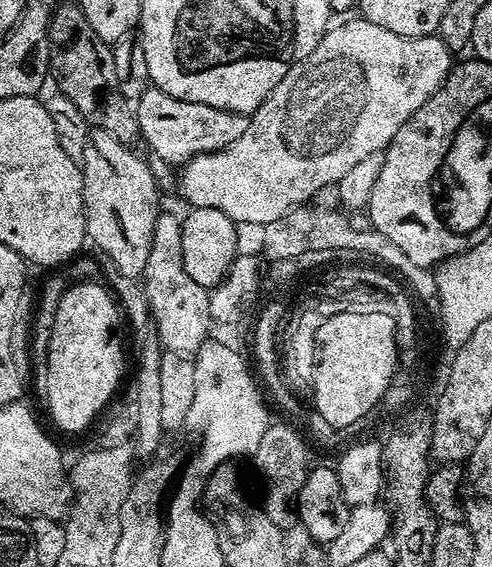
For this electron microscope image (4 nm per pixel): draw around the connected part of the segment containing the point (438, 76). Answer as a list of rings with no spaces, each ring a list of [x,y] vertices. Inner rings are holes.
[[[352,19],[341,20],[344,21],[341,25],[333,24],[318,43],[318,47],[314,47],[314,51],[310,51],[310,55],[299,58],[292,68],[286,71],[282,83],[278,83],[278,87],[274,87],[274,91],[270,91],[266,104],[257,107],[256,112],[248,117],[246,131],[233,145],[227,145],[217,153],[203,153],[193,157],[183,166],[182,172],[184,174],[182,172],[179,174],[178,189],[180,193],[184,192],[189,206],[214,207],[218,211],[230,215],[235,222],[245,220],[266,226],[274,219],[286,215],[286,211],[296,208],[297,205],[311,202],[315,198],[318,187],[339,183],[342,175],[346,175],[346,171],[350,171],[350,167],[356,166],[361,159],[366,159],[366,155],[383,153],[394,139],[394,135],[398,135],[402,123],[406,123],[406,119],[410,119],[410,115],[414,115],[414,111],[418,111],[418,107],[422,107],[422,103],[430,100],[434,91],[439,89],[440,84],[448,77],[448,70],[452,68],[454,58],[439,36],[407,37],[406,35],[398,35],[394,31],[386,31],[386,27],[378,27],[378,23],[370,23],[363,19],[348,20]]]

